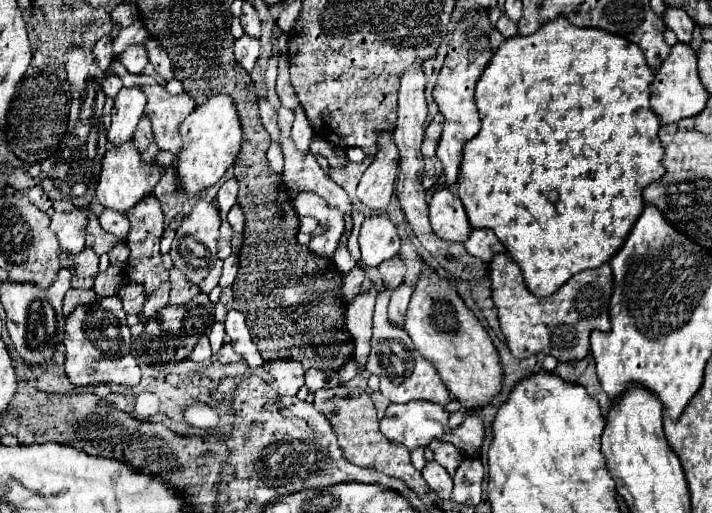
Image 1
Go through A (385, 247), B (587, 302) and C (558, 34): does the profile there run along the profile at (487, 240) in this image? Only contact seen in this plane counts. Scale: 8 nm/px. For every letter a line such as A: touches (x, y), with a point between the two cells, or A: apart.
A: apart
B: touches (496, 254)
C: touches (495, 235)

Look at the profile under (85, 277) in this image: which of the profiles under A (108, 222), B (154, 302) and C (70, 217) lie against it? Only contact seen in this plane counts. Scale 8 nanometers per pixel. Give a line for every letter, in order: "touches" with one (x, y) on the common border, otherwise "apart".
A: apart
B: apart
C: touches (72, 253)

